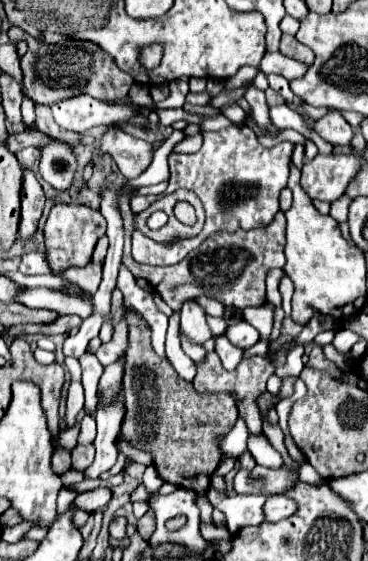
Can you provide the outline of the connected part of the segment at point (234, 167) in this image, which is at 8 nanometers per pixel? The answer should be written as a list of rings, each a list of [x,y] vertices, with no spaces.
[[[226,128],[220,132],[202,132],[202,148],[194,154],[168,156],[170,166],[170,186],[166,192],[176,188],[188,188],[196,192],[205,210],[205,223],[202,232],[194,238],[178,238],[172,246],[162,246],[140,232],[132,236],[132,256],[140,264],[166,266],[180,262],[190,250],[195,250],[208,238],[210,232],[236,232],[268,226],[278,212],[280,190],[288,182],[288,164],[292,156],[290,142],[282,142],[274,148],[264,148],[258,144],[252,128]]]

